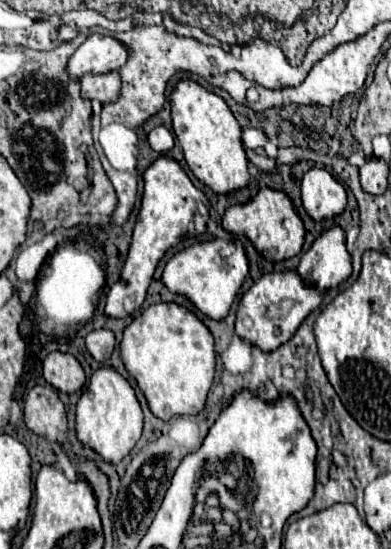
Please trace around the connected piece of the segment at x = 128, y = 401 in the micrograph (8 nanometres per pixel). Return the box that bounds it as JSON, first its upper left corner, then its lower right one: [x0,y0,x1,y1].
[75,368,143,464]

